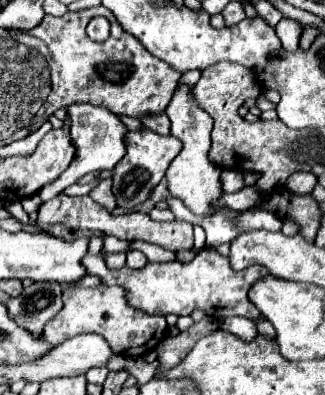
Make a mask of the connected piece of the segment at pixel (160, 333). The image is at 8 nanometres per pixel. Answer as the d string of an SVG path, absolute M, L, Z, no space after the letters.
M68 286L64 288L64 308L54 316L54 320L45 325L44 337L57 346L86 332L104 336L112 344L112 348L116 348L116 354L138 358L156 350L156 346L166 338L168 324L164 316L150 316L146 312L132 308L126 300L126 288L122 286Z

